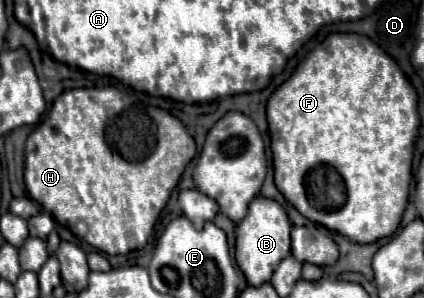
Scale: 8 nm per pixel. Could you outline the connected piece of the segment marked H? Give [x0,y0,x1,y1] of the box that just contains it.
[25,86,195,256]

